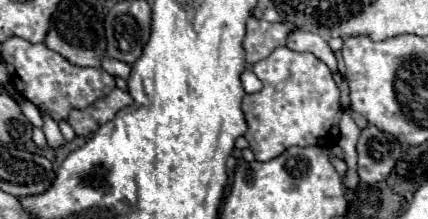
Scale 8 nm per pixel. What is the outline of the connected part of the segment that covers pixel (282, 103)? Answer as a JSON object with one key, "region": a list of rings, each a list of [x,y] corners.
{"region":[[[278,47],[272,51],[270,57],[258,61],[252,71],[262,81],[262,89],[252,95],[244,95],[242,111],[246,115],[248,131],[244,137],[250,143],[250,149],[256,157],[256,161],[270,161],[284,153],[284,149],[298,145],[298,147],[332,147],[338,143],[340,137],[340,117],[342,117],[342,105],[340,105],[340,91],[332,79],[330,69],[312,57],[312,53],[296,53],[288,47]]]}

